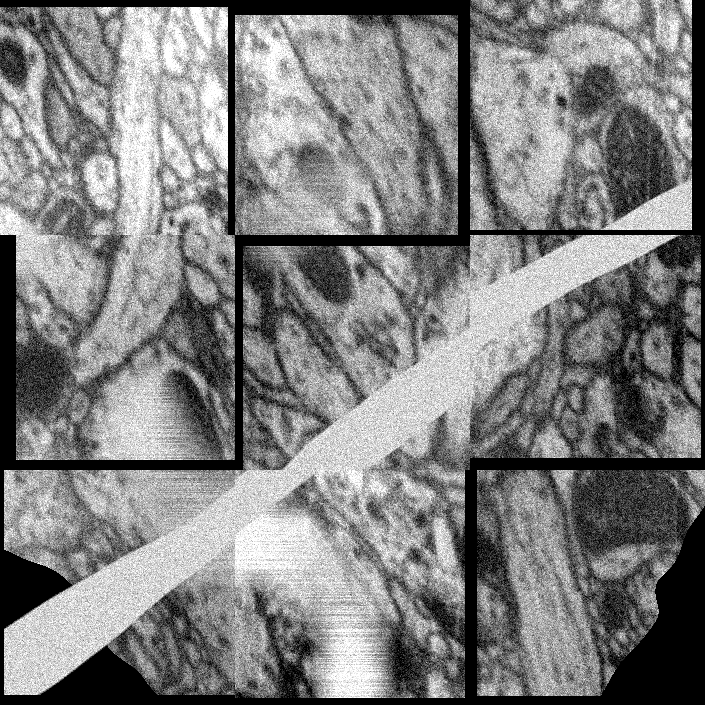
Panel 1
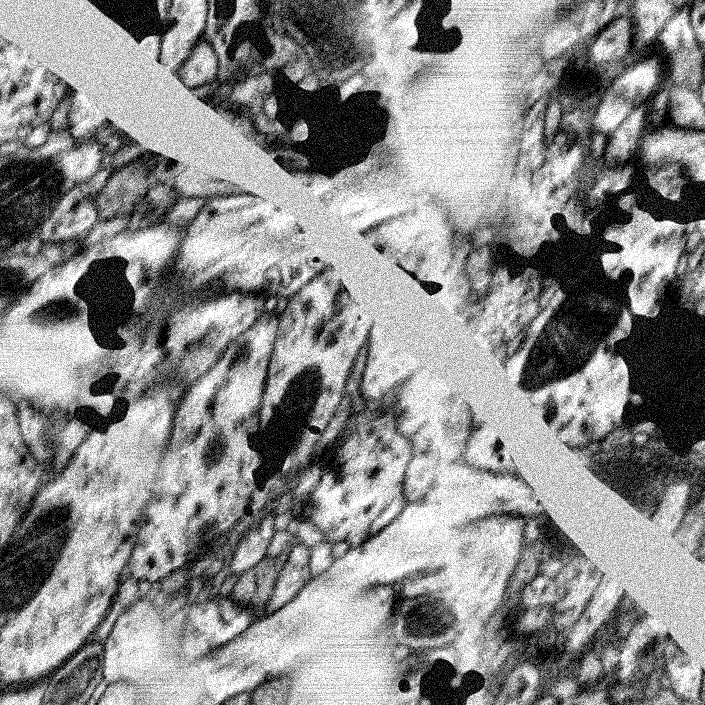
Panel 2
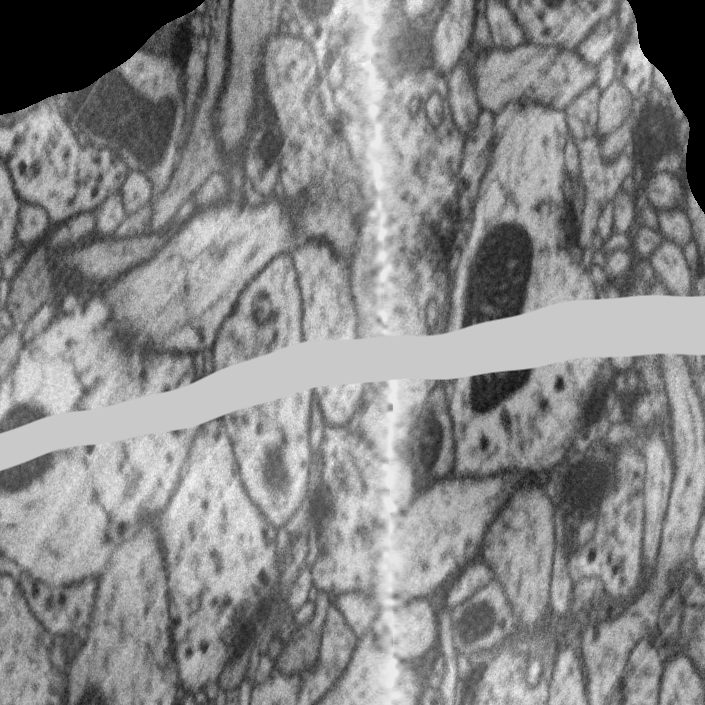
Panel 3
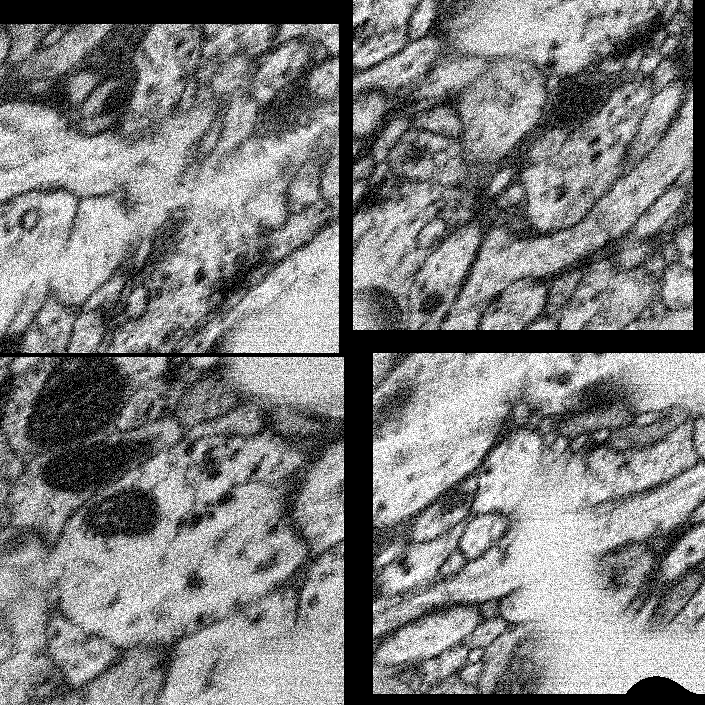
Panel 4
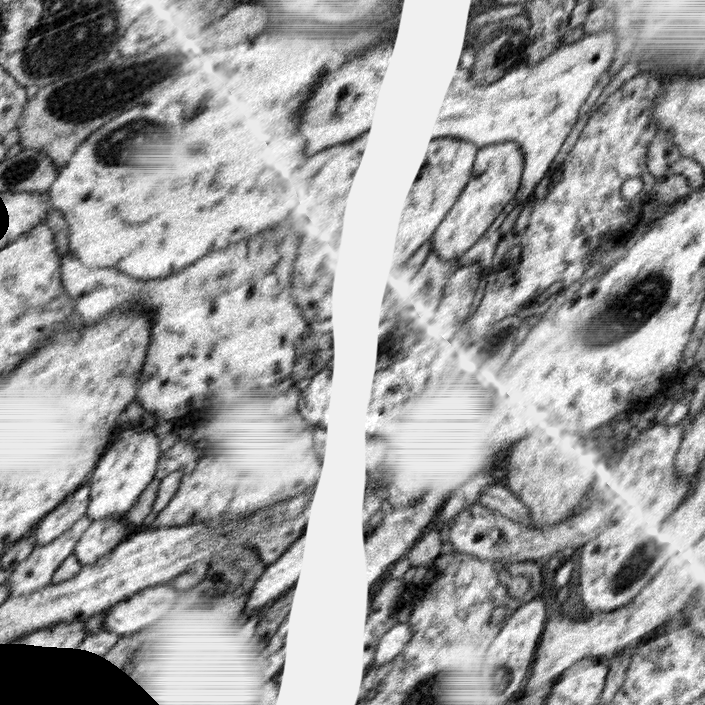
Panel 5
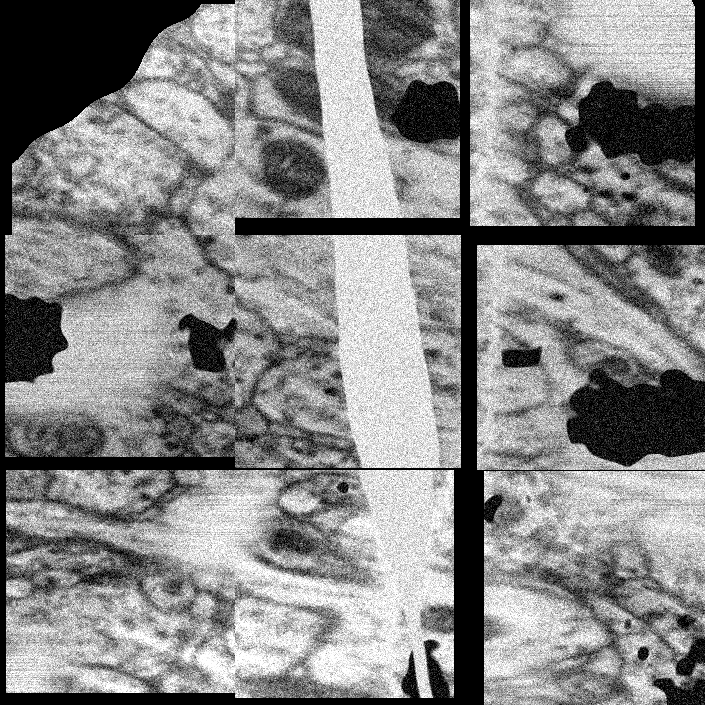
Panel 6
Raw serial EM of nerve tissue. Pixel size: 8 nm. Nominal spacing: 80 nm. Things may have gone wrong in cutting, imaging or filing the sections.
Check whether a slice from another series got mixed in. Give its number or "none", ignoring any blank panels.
none

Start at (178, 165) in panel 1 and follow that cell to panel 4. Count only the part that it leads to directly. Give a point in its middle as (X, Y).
(604, 474)

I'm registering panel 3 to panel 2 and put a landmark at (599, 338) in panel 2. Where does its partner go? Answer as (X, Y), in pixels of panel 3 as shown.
(516, 288)

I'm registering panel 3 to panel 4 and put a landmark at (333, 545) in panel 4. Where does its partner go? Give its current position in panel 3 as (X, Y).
(214, 330)

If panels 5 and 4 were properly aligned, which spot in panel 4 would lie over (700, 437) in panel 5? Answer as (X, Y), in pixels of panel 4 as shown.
(677, 84)

